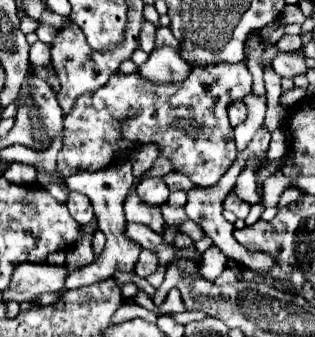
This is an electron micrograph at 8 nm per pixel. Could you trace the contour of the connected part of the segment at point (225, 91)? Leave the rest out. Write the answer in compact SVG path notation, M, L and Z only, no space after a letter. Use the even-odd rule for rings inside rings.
M242 62L194 66L188 80L182 82L148 82L136 74L114 74L104 88L80 96L72 112L64 116L64 148L58 152L58 176L68 178L76 170L96 172L106 168L120 150L158 142L172 160L174 170L186 174L198 186L212 186L236 160L226 108L232 100L242 100L250 88L252 74ZM176 118L196 120L206 130L192 140L170 126Z

